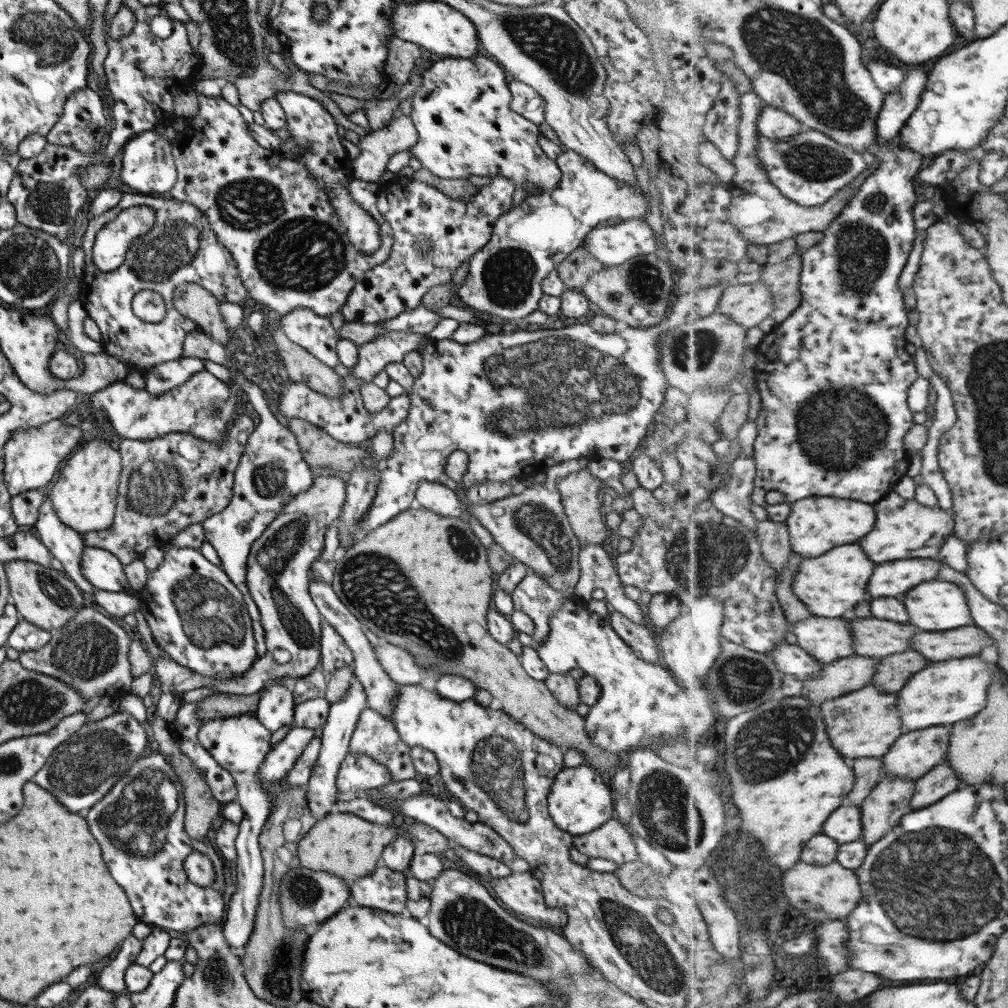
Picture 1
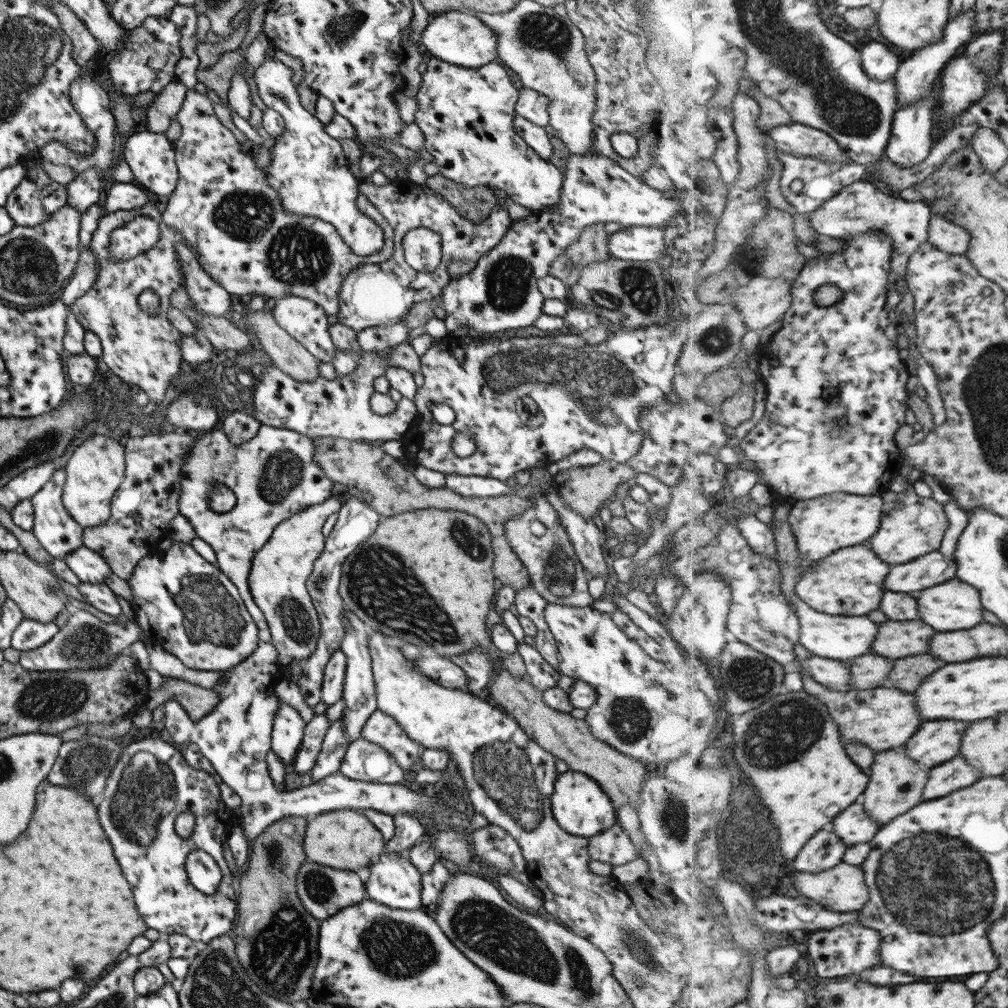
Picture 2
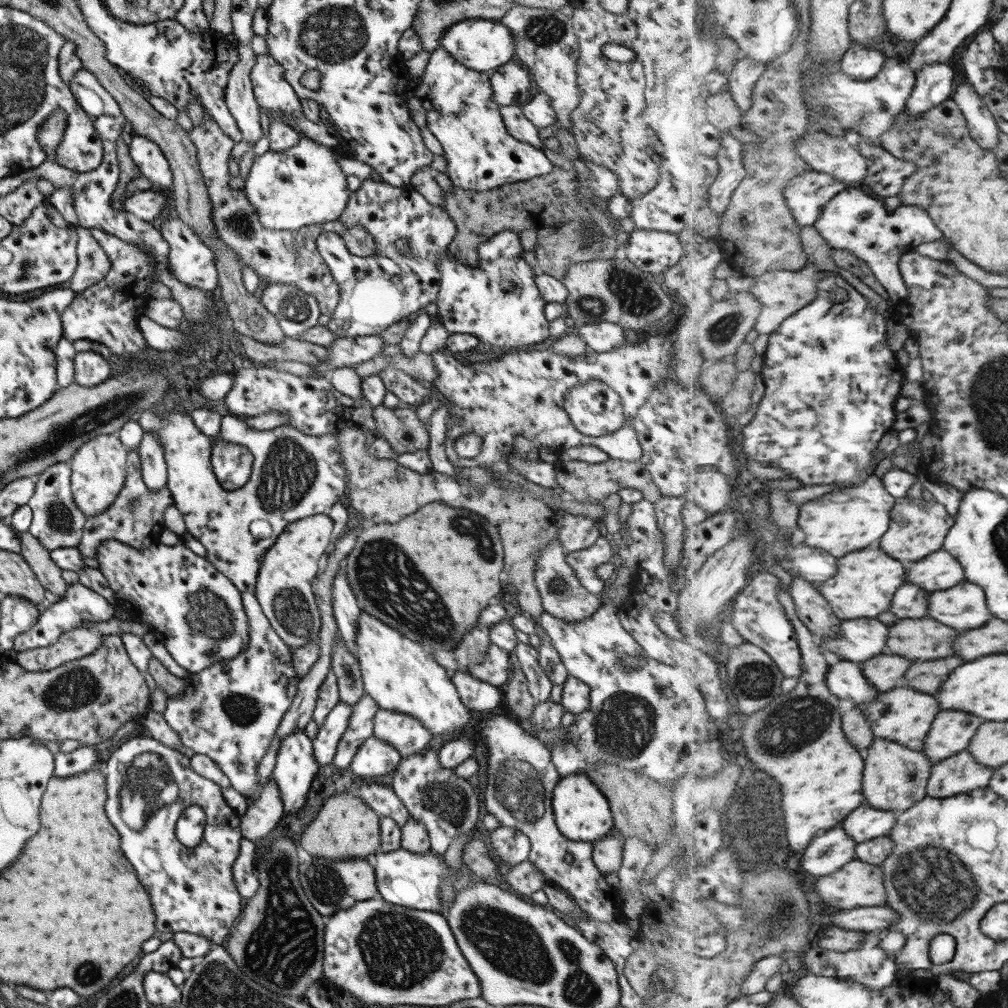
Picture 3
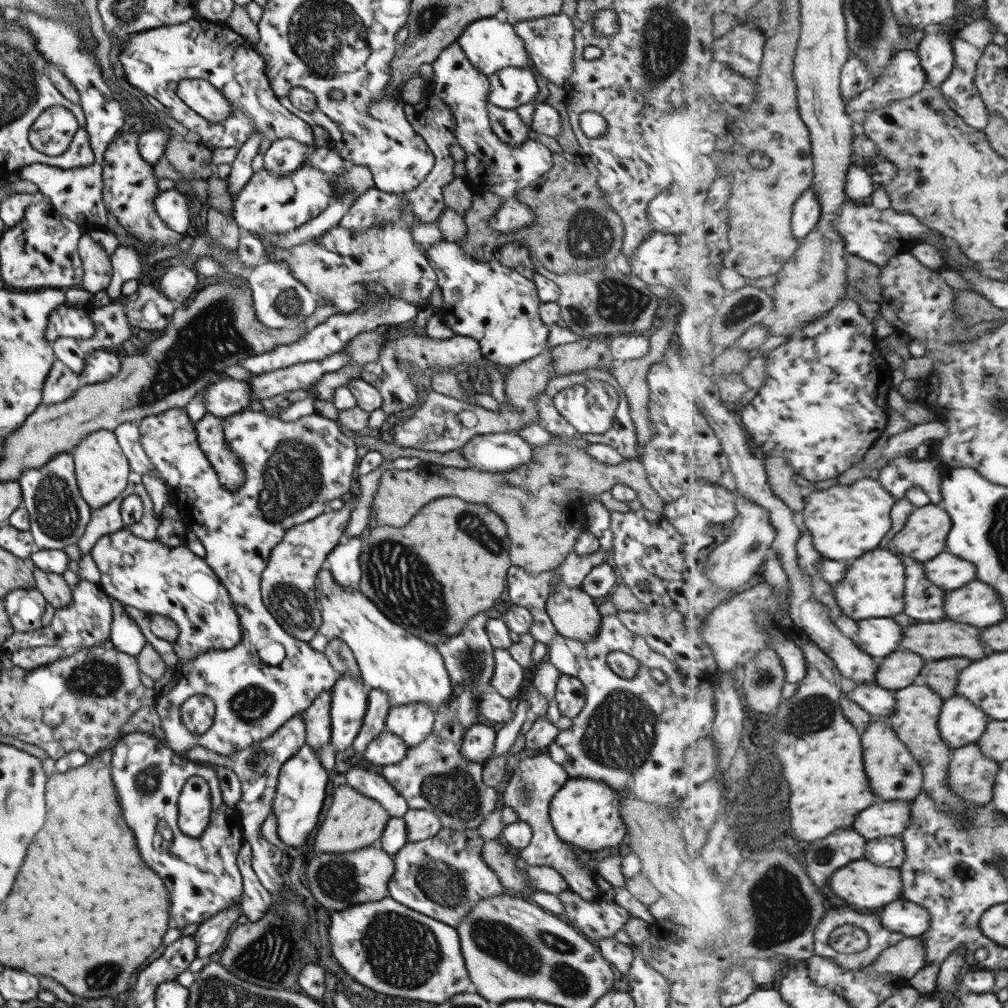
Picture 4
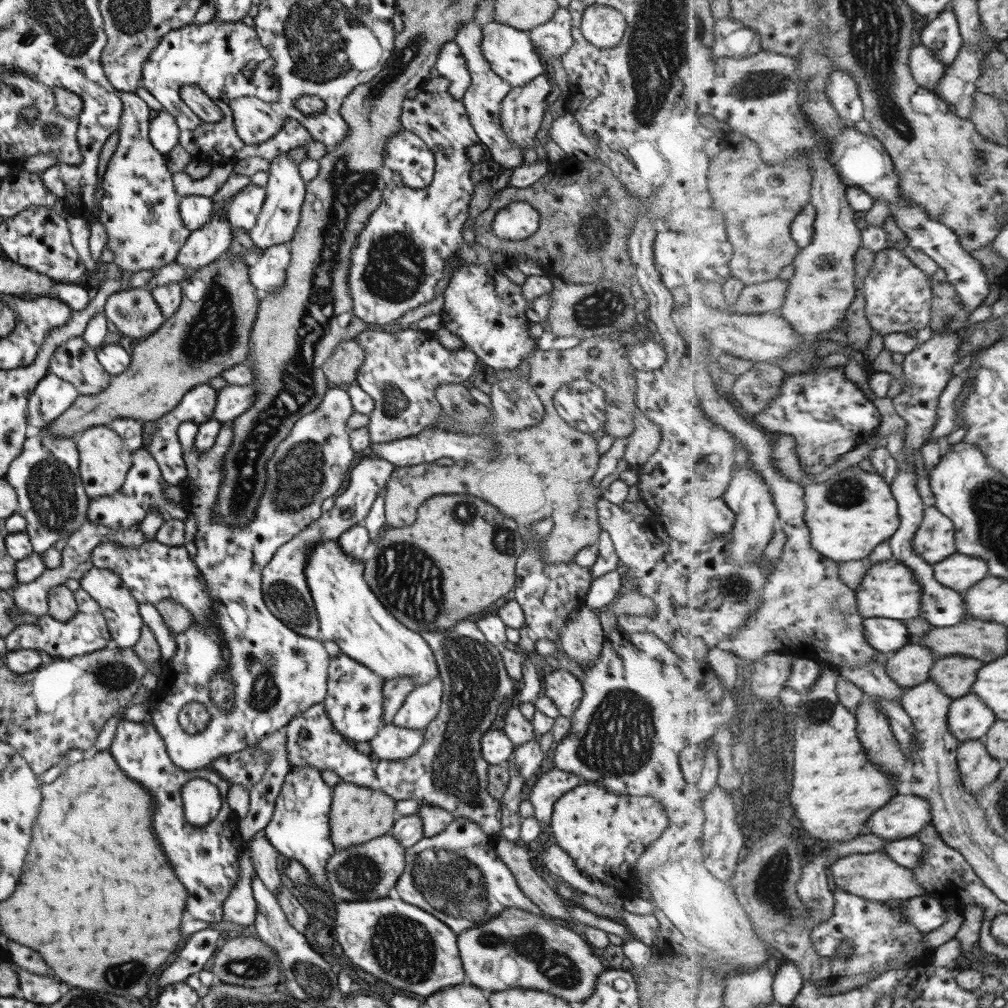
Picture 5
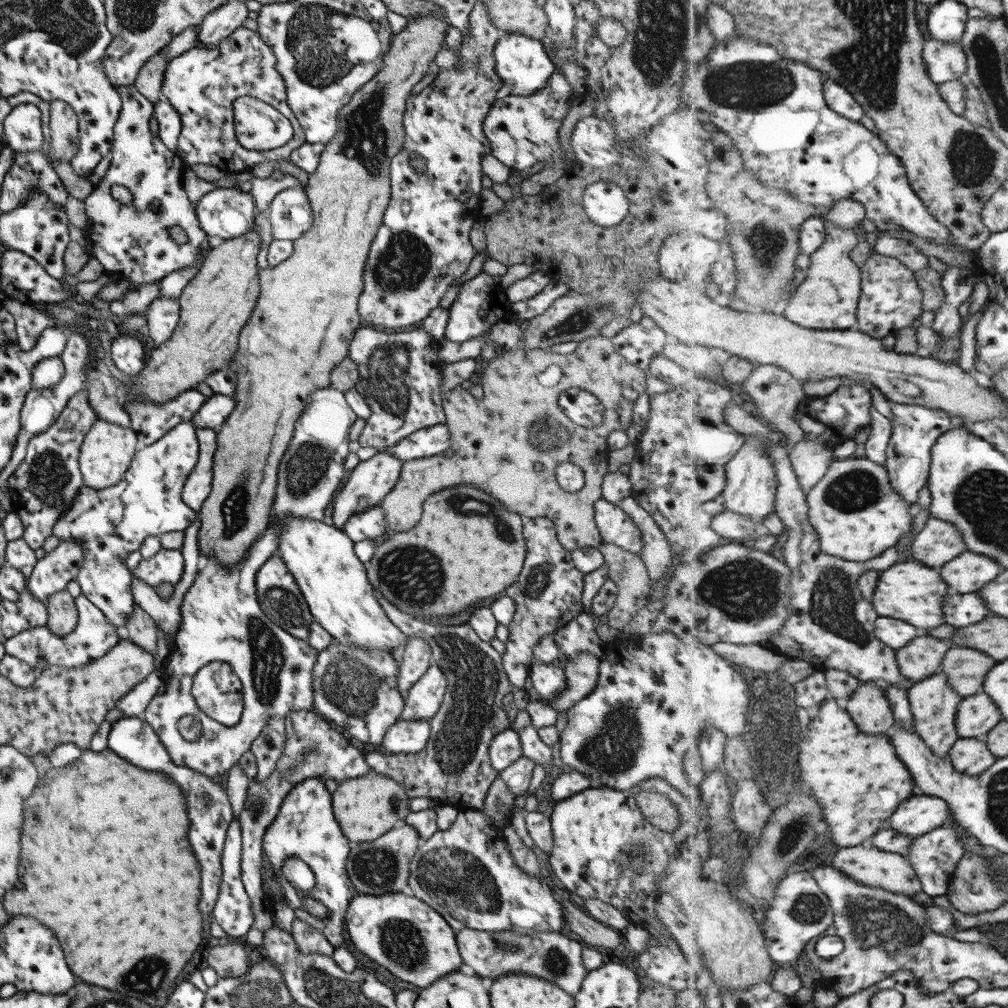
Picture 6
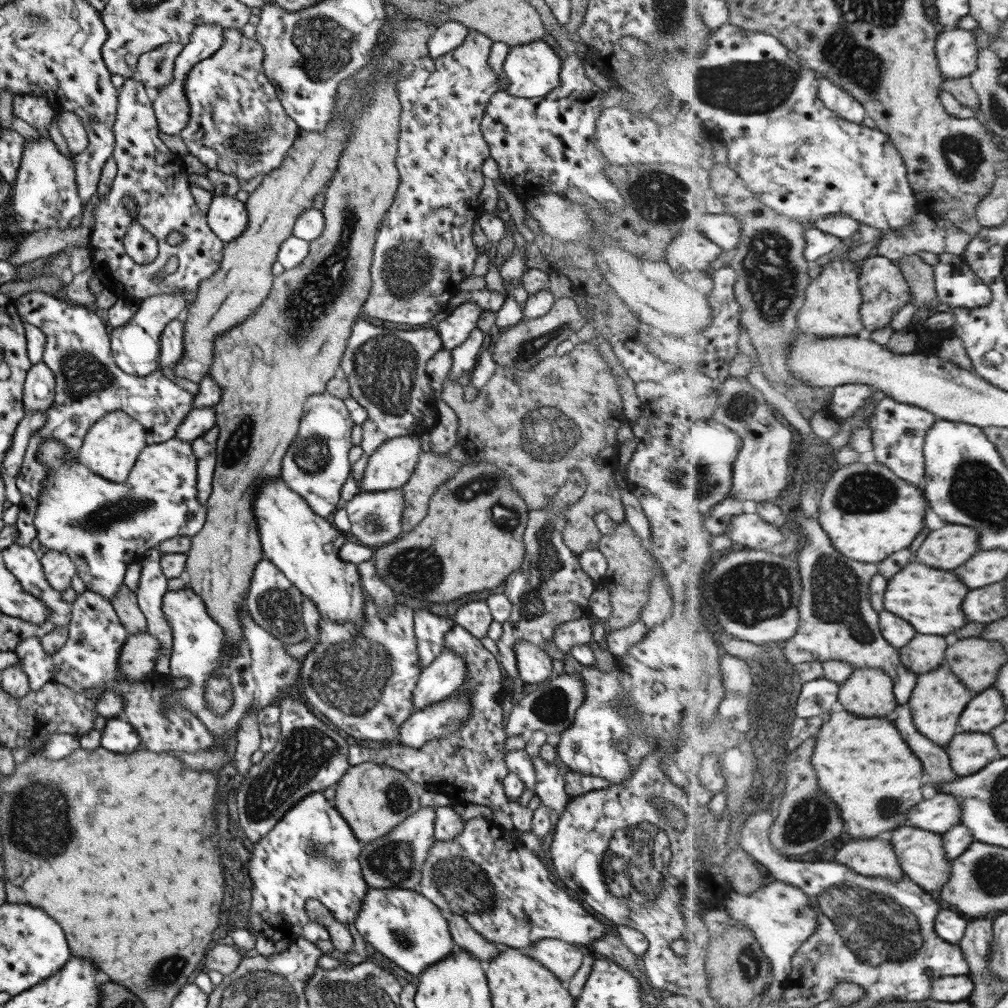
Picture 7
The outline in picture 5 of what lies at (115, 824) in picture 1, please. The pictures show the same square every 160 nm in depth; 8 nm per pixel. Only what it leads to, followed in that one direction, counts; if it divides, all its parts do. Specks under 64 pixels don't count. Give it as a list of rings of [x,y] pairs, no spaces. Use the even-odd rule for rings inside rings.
[[[123,718],[118,719],[114,737],[107,751],[115,760],[115,764],[131,780],[145,787],[155,802],[153,832],[167,860],[171,862],[177,878],[183,882],[183,888],[187,890],[185,911],[203,922],[221,921],[223,901],[229,896],[238,879],[237,853],[243,842],[238,833],[239,818],[226,801],[227,782],[208,767],[183,770],[175,766],[167,755],[163,739],[149,720],[131,722]],[[192,778],[208,780],[217,787],[221,797],[218,813],[203,827],[189,824],[183,814],[180,790]]]

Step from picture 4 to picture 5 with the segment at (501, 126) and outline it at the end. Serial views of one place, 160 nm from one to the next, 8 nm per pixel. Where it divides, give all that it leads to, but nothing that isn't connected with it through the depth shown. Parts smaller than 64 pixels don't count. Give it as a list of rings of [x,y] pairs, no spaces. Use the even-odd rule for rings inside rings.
[[[469,20],[463,21],[458,26],[456,35],[452,40],[459,47],[470,76],[470,85],[467,90],[464,90],[461,98],[465,118],[471,123],[479,143],[482,143],[488,149],[492,161],[502,167],[517,167],[522,163],[523,151],[507,139],[505,133],[501,131],[499,120],[501,99],[509,92],[511,86],[490,69],[489,63],[483,58],[480,49],[481,39],[480,27],[473,20]]]

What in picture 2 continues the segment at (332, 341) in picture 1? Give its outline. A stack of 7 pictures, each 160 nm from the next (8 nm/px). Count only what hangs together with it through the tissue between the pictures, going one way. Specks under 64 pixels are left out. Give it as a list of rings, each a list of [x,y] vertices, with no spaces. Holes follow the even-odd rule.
[[[286,296],[274,300],[272,317],[319,362],[331,362],[335,346],[331,342],[329,324],[321,306],[306,298]]]

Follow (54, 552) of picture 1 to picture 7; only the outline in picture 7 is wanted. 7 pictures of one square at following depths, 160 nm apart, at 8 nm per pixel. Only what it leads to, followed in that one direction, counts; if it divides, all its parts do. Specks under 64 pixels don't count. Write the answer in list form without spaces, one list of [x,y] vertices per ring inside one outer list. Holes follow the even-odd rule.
[[[30,291],[13,301],[19,318],[31,326],[37,327],[45,337],[42,350],[42,363],[48,366],[55,379],[53,387],[52,403],[45,411],[44,423],[29,437],[22,463],[15,477],[15,486],[20,492],[21,500],[18,504],[20,510],[17,513],[14,527],[16,530],[15,544],[27,547],[31,540],[36,538],[36,530],[33,526],[34,512],[38,505],[38,494],[42,489],[42,482],[46,479],[46,466],[36,460],[36,450],[45,439],[57,439],[64,444],[68,455],[77,461],[77,454],[87,429],[99,418],[103,418],[109,412],[119,410],[125,412],[129,418],[137,420],[146,432],[146,444],[165,442],[174,436],[176,428],[183,418],[193,409],[192,396],[161,375],[160,370],[143,377],[125,374],[115,363],[110,351],[110,335],[105,331],[103,322],[95,315],[94,308],[87,308],[63,299],[57,299],[53,295]]]

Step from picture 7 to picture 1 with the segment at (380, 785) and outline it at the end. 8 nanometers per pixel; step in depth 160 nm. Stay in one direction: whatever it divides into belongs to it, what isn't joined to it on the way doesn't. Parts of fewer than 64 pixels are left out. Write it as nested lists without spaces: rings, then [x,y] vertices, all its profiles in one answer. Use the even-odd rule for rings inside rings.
[[[329,812],[294,845],[301,867],[309,870],[327,870],[348,884],[367,876],[381,864],[382,850],[396,837],[396,828],[369,822],[351,813]]]

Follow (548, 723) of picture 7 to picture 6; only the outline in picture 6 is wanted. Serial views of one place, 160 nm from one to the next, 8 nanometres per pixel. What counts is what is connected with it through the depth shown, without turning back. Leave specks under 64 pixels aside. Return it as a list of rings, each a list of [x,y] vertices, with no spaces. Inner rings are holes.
[[[579,653],[573,657],[568,657],[563,668],[565,673],[565,690],[555,694],[552,699],[534,696],[535,699],[544,701],[549,708],[554,708],[559,712],[566,712],[579,699],[585,698],[589,692],[593,691],[598,678],[599,659],[591,653]]]

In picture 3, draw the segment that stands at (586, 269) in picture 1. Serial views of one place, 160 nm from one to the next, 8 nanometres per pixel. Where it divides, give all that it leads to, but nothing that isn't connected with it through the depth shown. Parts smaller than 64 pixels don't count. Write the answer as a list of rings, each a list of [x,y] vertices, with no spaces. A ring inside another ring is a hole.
[[[553,166],[545,176],[531,178],[527,182],[503,185],[487,191],[473,192],[459,187],[449,193],[441,190],[441,200],[456,231],[446,250],[453,258],[475,270],[480,263],[477,246],[503,230],[519,233],[535,230],[536,270],[561,281],[568,268],[578,262],[609,260],[618,248],[615,229],[602,211],[592,206],[577,204],[576,172]]]

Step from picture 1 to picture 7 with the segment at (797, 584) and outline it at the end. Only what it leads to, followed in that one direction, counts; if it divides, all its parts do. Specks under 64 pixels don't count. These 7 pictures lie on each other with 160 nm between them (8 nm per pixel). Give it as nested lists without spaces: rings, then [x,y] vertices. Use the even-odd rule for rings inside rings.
[[[909,564],[888,581],[886,610],[906,619],[918,633],[946,637],[969,624],[969,618],[963,612],[969,588],[954,571],[931,568],[925,564]]]

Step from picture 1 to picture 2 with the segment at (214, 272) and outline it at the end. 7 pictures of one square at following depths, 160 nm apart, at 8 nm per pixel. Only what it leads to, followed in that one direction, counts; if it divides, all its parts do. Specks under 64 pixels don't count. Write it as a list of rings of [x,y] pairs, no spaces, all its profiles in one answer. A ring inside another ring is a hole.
[[[149,198],[149,203],[143,207],[129,211],[119,210],[101,217],[90,242],[90,249],[95,253],[95,262],[99,266],[97,277],[91,288],[67,307],[81,328],[92,332],[100,340],[101,360],[105,362],[115,381],[143,389],[153,404],[159,404],[164,399],[165,389],[179,370],[179,363],[182,361],[178,349],[181,332],[167,322],[165,311],[170,305],[171,292],[183,286],[183,269],[179,267],[174,244],[185,242],[181,236],[182,232],[163,224],[159,210],[163,210],[163,206]],[[141,216],[151,217],[158,224],[157,242],[149,250],[139,252],[121,262],[113,262],[108,249],[109,233],[121,228],[128,220]],[[144,290],[152,290],[158,296],[158,305],[152,315],[141,310],[137,304],[137,297]]]

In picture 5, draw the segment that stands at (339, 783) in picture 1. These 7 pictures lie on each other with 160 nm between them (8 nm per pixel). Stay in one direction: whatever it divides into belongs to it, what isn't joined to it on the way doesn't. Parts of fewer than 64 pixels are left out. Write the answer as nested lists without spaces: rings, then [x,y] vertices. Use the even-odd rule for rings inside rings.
[[[391,723],[382,725],[377,734],[367,742],[367,752],[374,761],[404,760],[415,754],[423,742],[423,732],[396,727]]]

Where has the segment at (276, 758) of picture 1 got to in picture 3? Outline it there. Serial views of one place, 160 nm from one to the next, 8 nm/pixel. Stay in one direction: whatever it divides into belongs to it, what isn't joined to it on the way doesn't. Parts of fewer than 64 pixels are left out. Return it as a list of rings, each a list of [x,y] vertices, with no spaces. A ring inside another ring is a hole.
[[[338,700],[337,704],[327,713],[323,724],[317,726],[317,734],[314,739],[311,739],[311,750],[313,750],[315,761],[320,765],[332,762],[335,747],[347,728],[351,713],[352,706]]]

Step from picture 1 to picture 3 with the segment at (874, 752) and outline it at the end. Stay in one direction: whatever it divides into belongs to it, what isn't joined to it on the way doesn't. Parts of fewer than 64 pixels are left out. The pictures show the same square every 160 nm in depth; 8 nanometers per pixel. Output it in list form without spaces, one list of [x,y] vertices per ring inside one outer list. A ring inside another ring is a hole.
[[[902,685],[891,691],[879,692],[877,699],[875,702],[861,705],[868,719],[872,722],[875,738],[891,739],[893,742],[911,747],[912,750],[924,752],[926,738],[930,734],[937,714],[941,712],[937,698]]]

